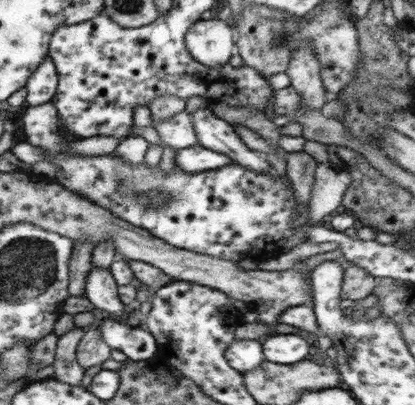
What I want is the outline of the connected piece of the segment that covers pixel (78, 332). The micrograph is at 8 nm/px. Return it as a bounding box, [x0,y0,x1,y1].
[53,327,85,385]

